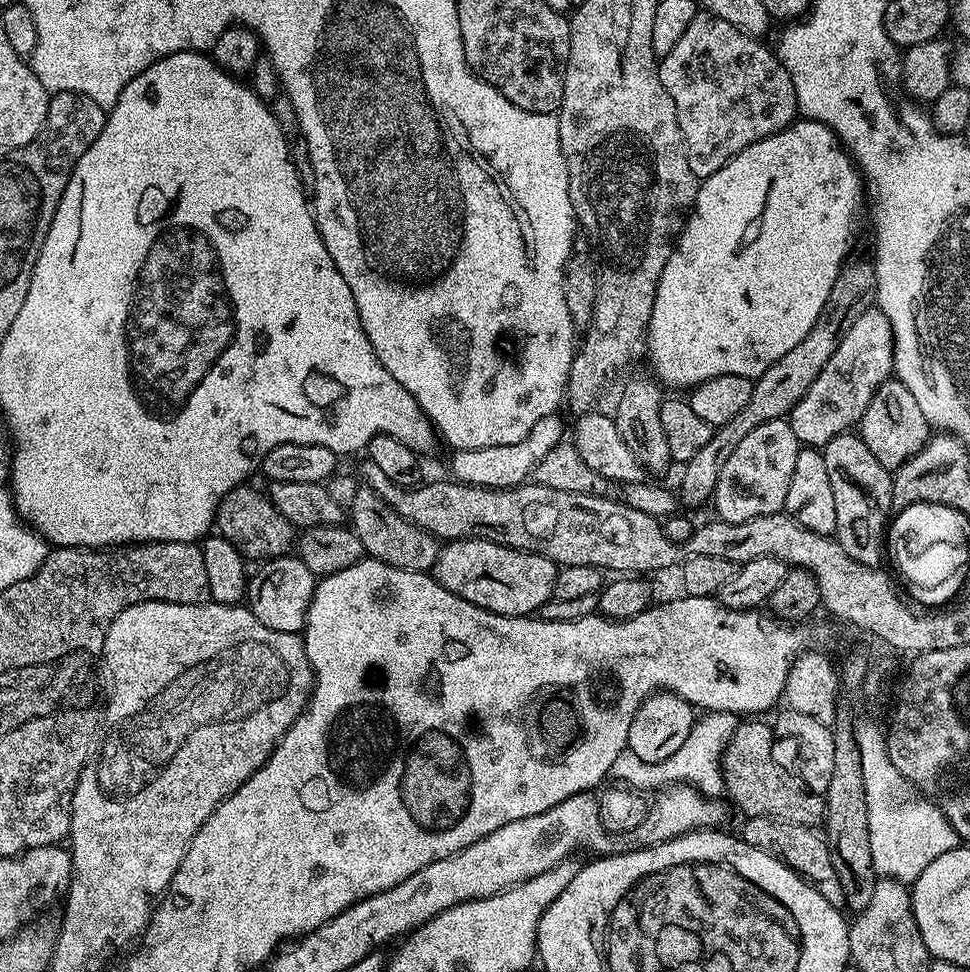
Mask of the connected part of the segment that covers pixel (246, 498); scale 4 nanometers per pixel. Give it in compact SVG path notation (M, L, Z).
M248 482L238 484L222 498L222 502L216 507L215 531L225 536L240 551L240 555L249 561L263 562L273 556L291 553L294 548L292 524L274 507L265 493L263 496L250 485Z

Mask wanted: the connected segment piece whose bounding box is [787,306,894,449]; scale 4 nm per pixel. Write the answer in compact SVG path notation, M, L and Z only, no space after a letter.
M873 306L862 313L858 322L854 322L854 326L850 326L850 330L840 337L838 350L830 354L830 360L826 366L822 366L822 374L818 374L810 390L806 390L787 417L788 425L800 439L801 445L823 449L835 436L855 429L866 406L870 406L870 398L874 398L874 390L878 390L878 386L882 386L882 382L893 375L893 362L892 327L886 314Z

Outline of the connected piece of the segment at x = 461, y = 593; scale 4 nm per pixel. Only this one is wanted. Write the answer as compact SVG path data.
M450 540L440 549L434 575L438 583L446 586L446 590L458 594L458 598L466 598L466 602L474 606L503 616L532 616L539 613L545 602L553 599L557 571L557 564L542 554L523 552L489 540Z

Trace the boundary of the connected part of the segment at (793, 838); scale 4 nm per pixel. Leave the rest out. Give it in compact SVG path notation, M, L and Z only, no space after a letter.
M749 816L743 822L744 829L738 832L741 840L754 846L754 850L762 850L762 854L770 854L770 858L778 858L791 872L803 876L818 890L818 894L822 894L822 898L826 898L826 902L830 902L830 906L839 909L845 907L842 883L835 873L828 842L819 831L804 828L801 824L771 820L769 816Z

